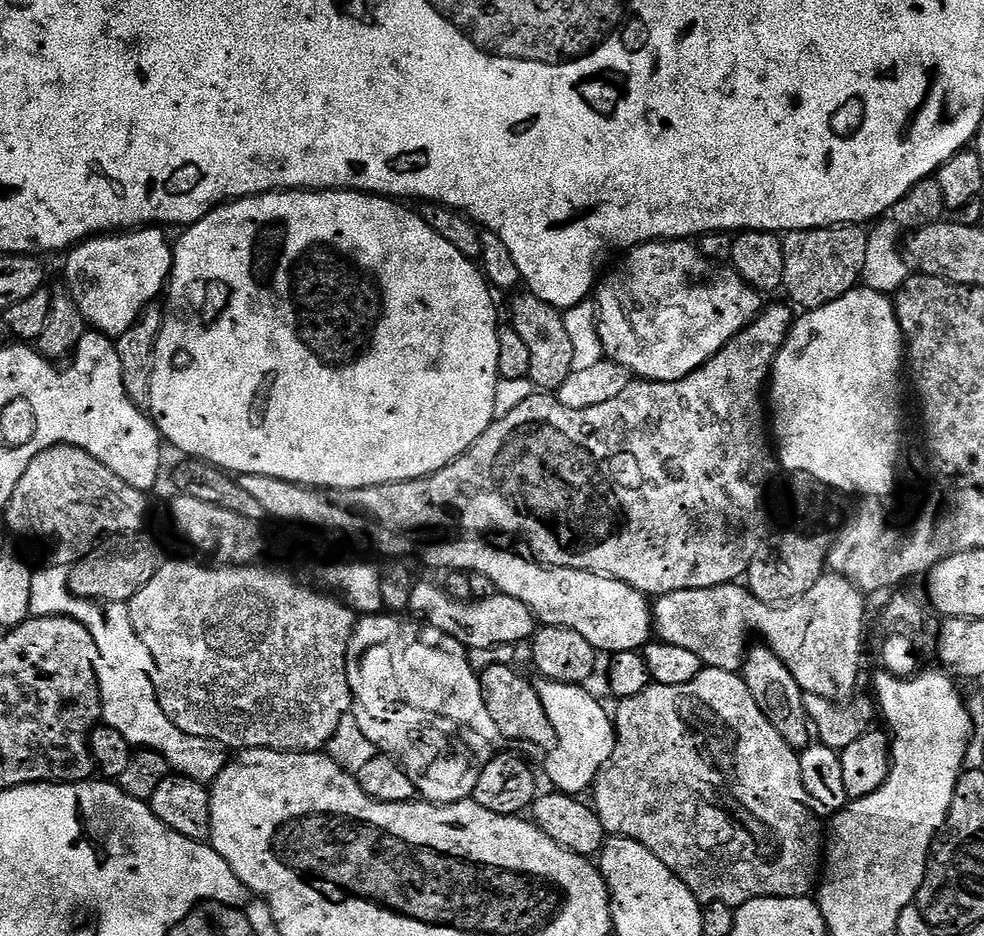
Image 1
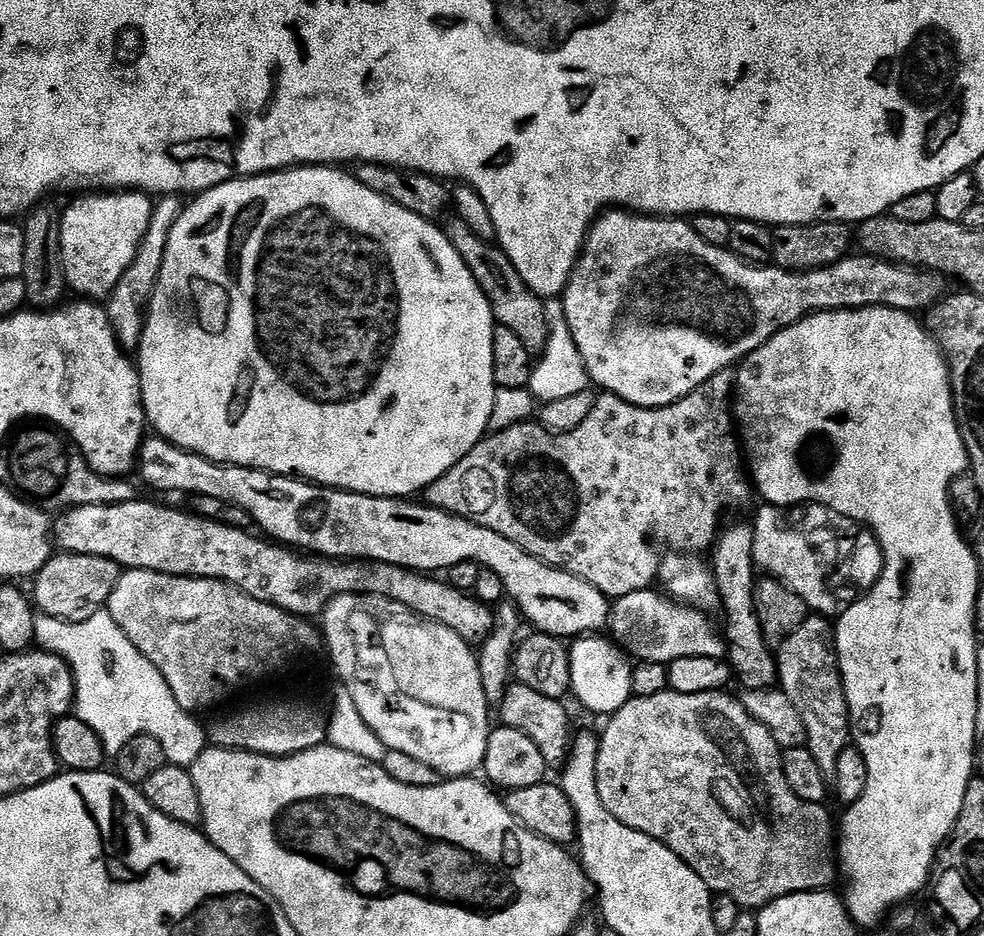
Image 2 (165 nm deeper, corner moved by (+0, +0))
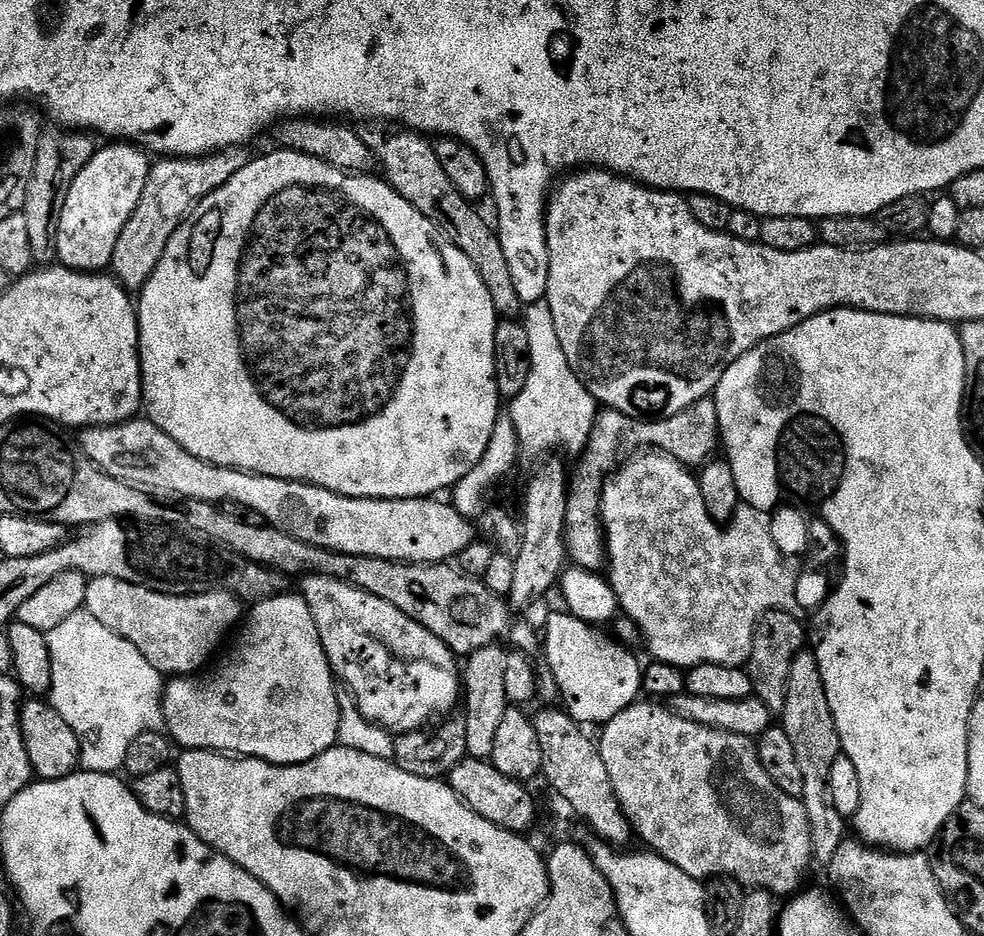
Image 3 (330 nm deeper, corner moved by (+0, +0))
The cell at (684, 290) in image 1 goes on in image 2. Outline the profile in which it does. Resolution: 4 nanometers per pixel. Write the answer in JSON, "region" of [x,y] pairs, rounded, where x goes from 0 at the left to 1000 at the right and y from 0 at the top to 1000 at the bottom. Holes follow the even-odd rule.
{"region":[[[618,224],[606,232],[602,245],[593,255],[593,264],[589,277],[585,279],[585,287],[577,298],[577,304],[571,313],[571,324],[579,357],[583,361],[583,370],[587,370],[587,378],[591,378],[591,387],[598,396],[598,405],[606,410],[617,422],[627,423],[649,436],[676,436],[709,417],[726,400],[741,396],[751,390],[757,380],[761,380],[770,370],[774,370],[787,357],[796,350],[810,346],[819,338],[830,333],[853,333],[856,329],[912,329],[928,335],[938,334],[960,315],[960,300],[950,291],[940,291],[934,286],[920,286],[918,282],[903,282],[901,278],[890,278],[887,274],[863,271],[858,277],[848,280],[838,286],[829,286],[825,291],[800,291],[788,284],[765,284],[752,277],[739,264],[731,265],[720,256],[714,256],[700,236],[695,233],[677,231],[651,231],[637,224]]]}

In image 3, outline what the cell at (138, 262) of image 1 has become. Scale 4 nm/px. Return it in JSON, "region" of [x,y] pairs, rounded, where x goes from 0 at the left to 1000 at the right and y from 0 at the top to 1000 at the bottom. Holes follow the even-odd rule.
{"region":[[[133,152],[107,155],[93,166],[91,173],[87,173],[79,190],[75,190],[59,237],[57,271],[60,281],[77,291],[102,293],[113,283],[121,251],[136,229],[148,200],[151,163]]]}

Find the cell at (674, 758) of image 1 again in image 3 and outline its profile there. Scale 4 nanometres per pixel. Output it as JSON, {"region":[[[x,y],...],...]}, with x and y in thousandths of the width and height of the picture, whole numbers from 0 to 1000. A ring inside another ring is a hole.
{"region":[[[647,750],[641,752],[632,763],[628,763],[619,774],[613,775],[611,786],[608,786],[608,798],[612,806],[612,814],[616,814],[616,827],[620,827],[620,840],[624,840],[624,848],[630,858],[630,864],[642,880],[643,890],[655,897],[658,905],[668,915],[677,917],[689,929],[701,934],[706,940],[718,942],[725,938],[749,940],[757,950],[777,949],[790,959],[801,959],[814,952],[813,943],[821,932],[821,923],[826,922],[825,892],[823,878],[817,864],[816,854],[808,855],[803,848],[795,848],[791,840],[778,827],[774,814],[770,810],[769,792],[758,788],[754,784],[738,784],[738,780],[726,780],[722,776],[713,776],[709,771],[701,771],[687,764],[682,755],[671,750]]]}

